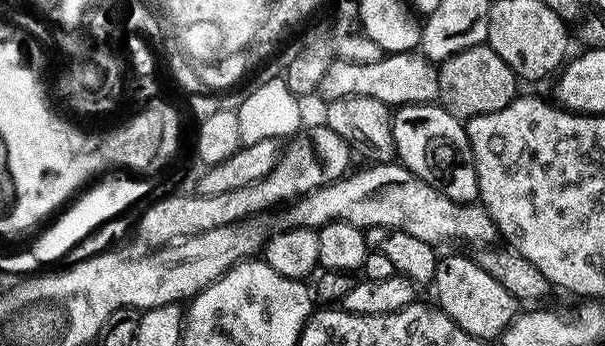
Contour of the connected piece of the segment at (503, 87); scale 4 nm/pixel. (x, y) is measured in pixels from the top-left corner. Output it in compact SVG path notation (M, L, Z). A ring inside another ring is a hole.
M488 44L469 47L441 61L438 71L438 102L450 115L467 120L503 109L518 94L518 77Z

